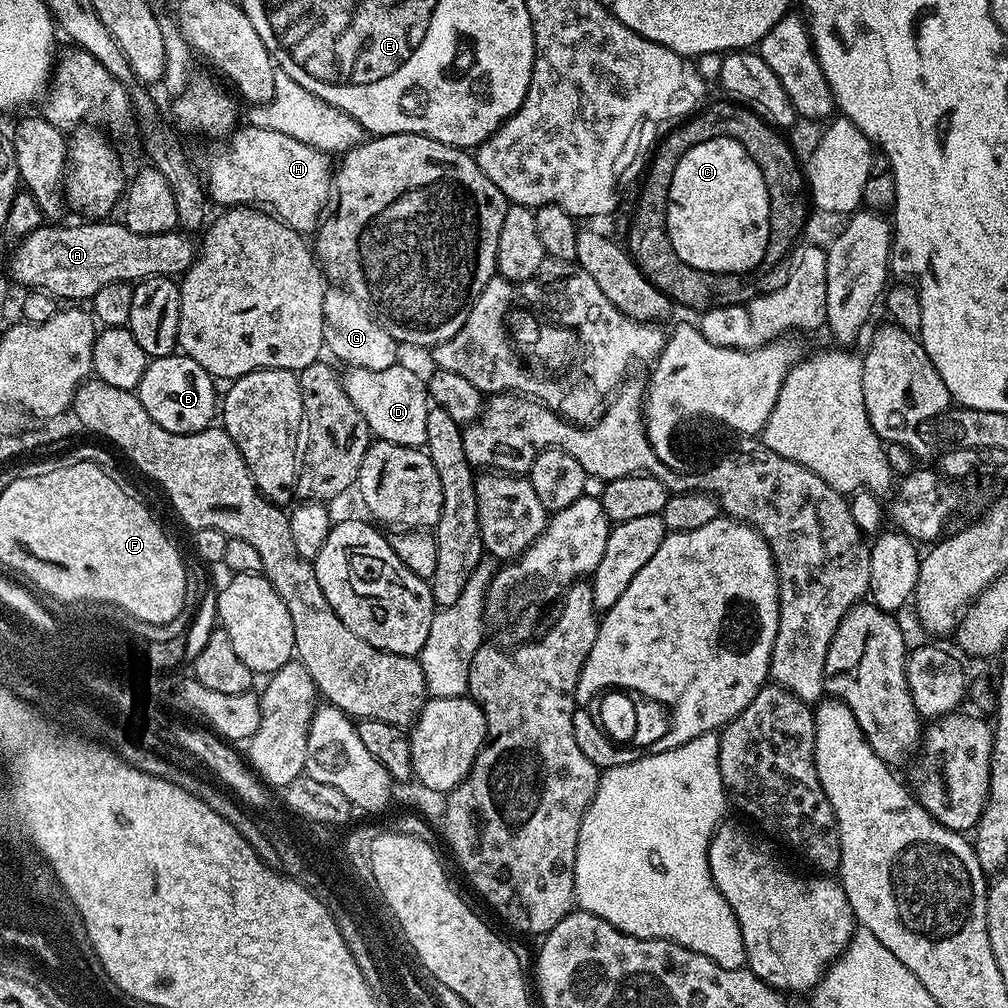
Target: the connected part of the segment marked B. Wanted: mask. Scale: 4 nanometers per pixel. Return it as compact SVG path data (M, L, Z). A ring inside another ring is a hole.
M183 354L158 356L149 359L146 374L142 374L142 382L138 395L142 406L146 406L146 414L162 426L162 430L174 434L194 434L209 427L218 416L218 392L214 378L194 358Z

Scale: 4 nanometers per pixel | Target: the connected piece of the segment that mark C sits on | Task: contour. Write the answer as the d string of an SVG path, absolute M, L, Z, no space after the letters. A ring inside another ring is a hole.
M714 138L713 140L703 140L698 146L686 150L686 154L682 157L682 162L678 162L678 170L674 170L674 182L670 182L670 198L668 203L668 233L670 234L670 242L674 246L678 258L682 258L682 262L707 272L748 274L753 270L759 269L756 267L763 262L764 255L769 255L770 198L768 197L768 187L762 178L762 170L758 170L754 158L750 158L750 154L738 142L734 142L730 138Z

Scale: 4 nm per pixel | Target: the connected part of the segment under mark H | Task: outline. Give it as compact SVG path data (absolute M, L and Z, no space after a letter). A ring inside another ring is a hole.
M240 126L227 137L225 148L208 160L206 192L213 205L256 205L277 216L282 223L301 234L317 231L316 215L334 192L334 160L327 152L314 150L296 138L278 134L276 130L262 130Z

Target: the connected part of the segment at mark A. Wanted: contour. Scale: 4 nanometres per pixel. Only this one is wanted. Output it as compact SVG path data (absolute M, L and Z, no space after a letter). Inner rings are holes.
M123 222L80 223L84 224L76 224L73 228L43 226L26 234L12 248L12 261L7 269L11 279L25 284L25 289L46 292L60 302L88 302L102 286L119 280L139 282L147 276L179 278L198 255L197 245L192 245L193 237L176 230L134 234Z

